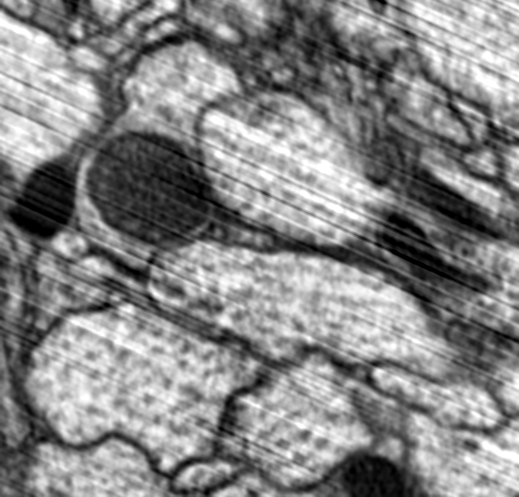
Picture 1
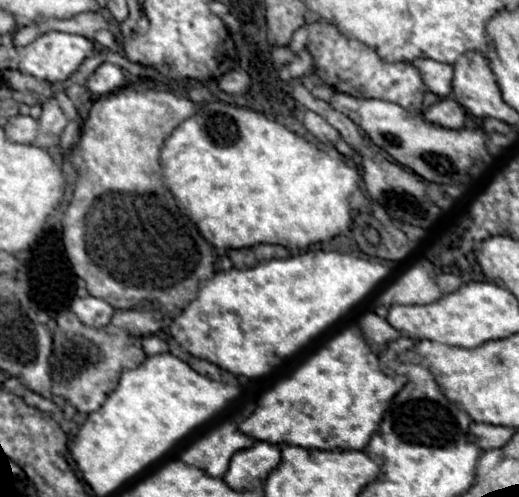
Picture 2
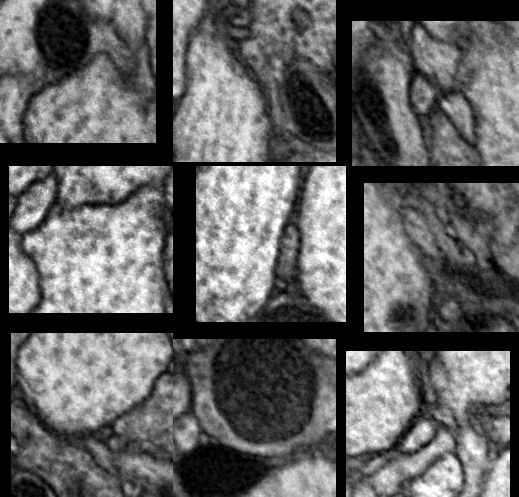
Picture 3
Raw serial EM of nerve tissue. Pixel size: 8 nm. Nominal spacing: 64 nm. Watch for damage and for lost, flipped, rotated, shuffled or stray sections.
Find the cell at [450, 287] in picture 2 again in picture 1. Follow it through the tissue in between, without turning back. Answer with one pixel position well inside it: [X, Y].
[474, 373]

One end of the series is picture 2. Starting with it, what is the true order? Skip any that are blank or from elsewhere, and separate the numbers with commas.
2, 3, 1

